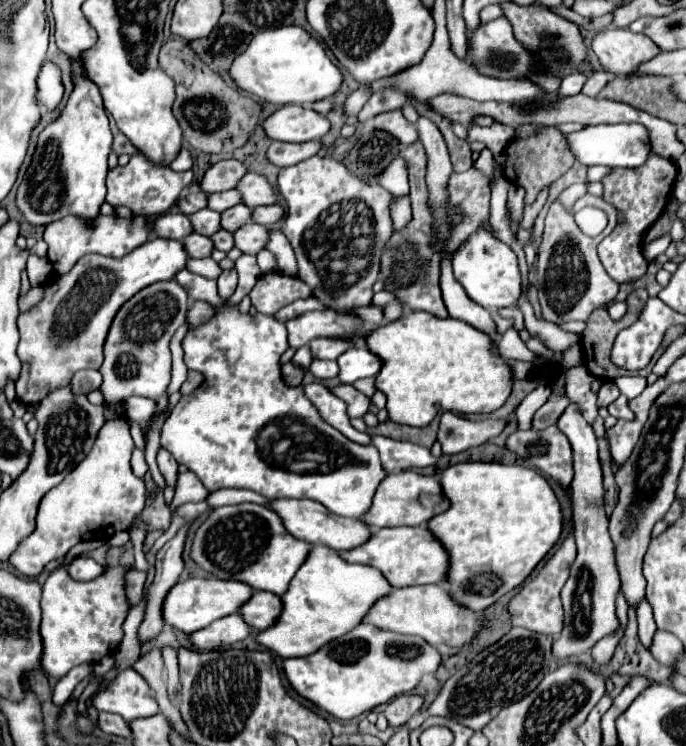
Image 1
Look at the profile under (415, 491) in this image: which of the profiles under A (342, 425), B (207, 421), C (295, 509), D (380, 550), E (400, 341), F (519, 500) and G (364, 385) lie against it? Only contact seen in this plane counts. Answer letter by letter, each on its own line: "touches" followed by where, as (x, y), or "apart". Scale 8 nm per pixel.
A: apart
B: touches (373, 495)
C: touches (367, 524)
D: touches (400, 526)
E: apart
F: touches (445, 496)
G: apart

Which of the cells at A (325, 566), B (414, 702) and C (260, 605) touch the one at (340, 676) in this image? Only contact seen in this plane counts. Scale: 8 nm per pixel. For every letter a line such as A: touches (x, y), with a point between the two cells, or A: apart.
A: touches (323, 646)
B: touches (399, 695)
C: apart

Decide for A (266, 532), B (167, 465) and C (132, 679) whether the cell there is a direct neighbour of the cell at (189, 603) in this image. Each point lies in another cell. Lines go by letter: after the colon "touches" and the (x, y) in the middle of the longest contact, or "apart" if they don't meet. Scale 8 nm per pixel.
A: touches (232, 579)
B: apart
C: apart

